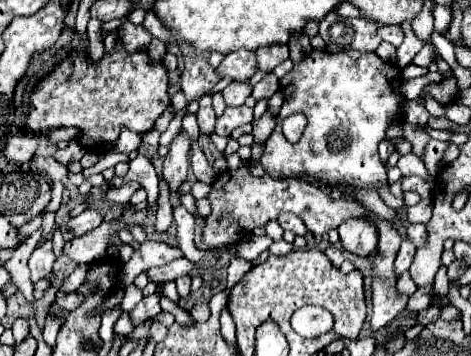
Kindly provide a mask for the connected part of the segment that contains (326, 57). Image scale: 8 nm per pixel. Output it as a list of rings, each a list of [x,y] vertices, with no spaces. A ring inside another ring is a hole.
[[[312,51],[310,57],[296,63],[294,69],[280,79],[284,105],[278,113],[276,129],[264,145],[260,163],[270,177],[306,173],[320,181],[342,181],[376,189],[378,181],[386,181],[386,169],[378,157],[378,143],[386,139],[388,125],[400,119],[408,103],[400,85],[400,69],[394,63],[392,67],[384,63],[374,51]],[[298,111],[306,115],[308,125],[300,141],[292,145],[282,135],[282,121]]]

